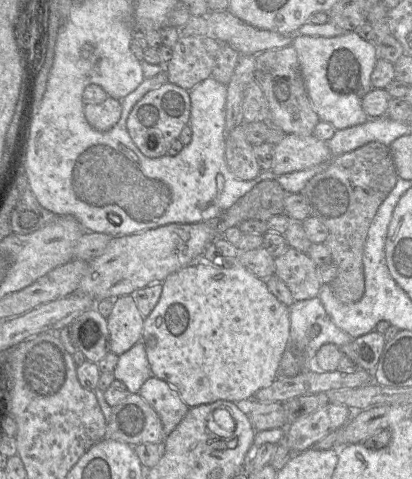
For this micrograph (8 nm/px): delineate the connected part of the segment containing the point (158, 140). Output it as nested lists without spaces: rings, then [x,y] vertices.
[[[167,82],[148,91],[132,108],[127,118],[127,130],[138,149],[149,158],[167,154],[184,126],[189,125],[191,101],[189,91]]]

